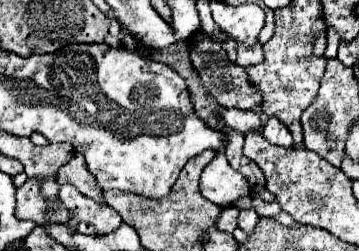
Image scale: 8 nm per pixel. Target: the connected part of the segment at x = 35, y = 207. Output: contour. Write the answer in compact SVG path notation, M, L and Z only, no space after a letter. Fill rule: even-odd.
M26 180L16 190L16 216L22 220L34 220L38 224L64 224L70 220L70 212L60 200L50 204L40 194L40 180Z

